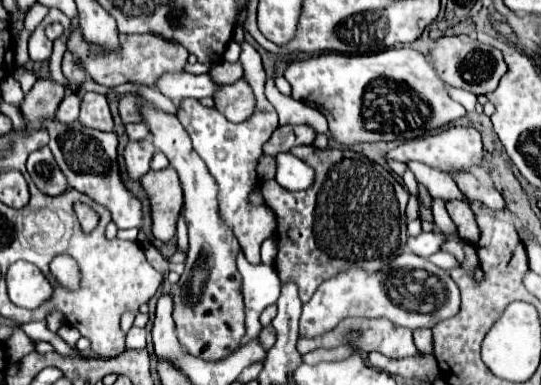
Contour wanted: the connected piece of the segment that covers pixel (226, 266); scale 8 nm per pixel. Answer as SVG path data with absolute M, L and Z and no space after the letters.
M142 96L138 110L142 122L152 134L156 150L164 152L170 164L176 168L182 188L184 188L184 218L190 230L190 250L186 260L186 270L180 282L174 286L174 322L180 344L188 354L204 360L220 360L232 354L244 336L244 300L240 294L242 276L236 268L236 256L240 244L234 232L222 222L218 214L218 186L210 176L202 158L194 152L190 136L182 128L180 120L150 106Z

